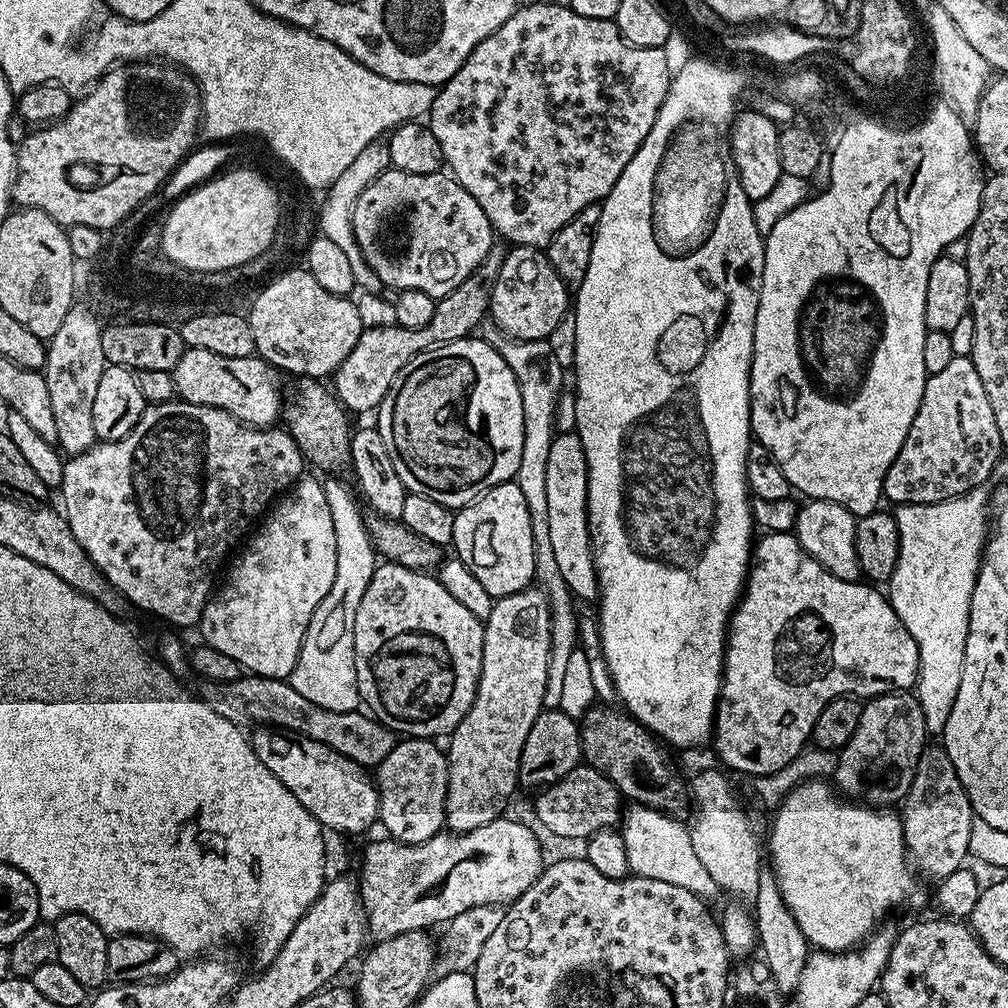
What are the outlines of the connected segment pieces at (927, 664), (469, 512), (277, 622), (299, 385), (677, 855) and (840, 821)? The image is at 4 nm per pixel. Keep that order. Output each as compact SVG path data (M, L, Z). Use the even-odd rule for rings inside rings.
M978 487L973 492L944 500L941 504L901 504L894 512L900 549L894 574L886 582L886 595L898 618L902 618L902 626L910 630L910 638L918 642L920 665L914 695L922 706L929 734L943 733L946 718L950 718L950 710L954 710L954 698L958 698L958 686L962 683L970 594L974 590L976 576L980 573L980 558L984 554L986 537L990 531L990 512L988 516L984 509L988 504L988 496L984 491L983 487Z
M515 482L499 484L484 492L479 500L474 500L470 504L456 512L454 518L454 538L451 547L456 548L455 555L465 564L486 586L486 590L493 598L518 594L522 589L529 587L533 583L532 575L536 572L536 549L538 543L531 537L530 515L526 506L525 495L519 490Z
M308 479L297 480L275 501L274 507L255 529L256 537L243 545L244 553L241 554L236 569L229 574L224 589L222 584L219 591L205 604L200 615L199 639L214 646L214 650L222 650L222 654L230 654L230 658L234 658L241 669L257 676L292 676L294 666L300 657L304 635L310 626L310 618L314 610L318 610L322 598L330 594L330 586L334 586L334 518L330 518L330 505L326 502L323 483L319 479Z
M300 378L295 381L292 388L292 401L285 403L282 408L282 420L286 425L286 431L296 439L296 445L300 447L300 452L304 455L305 461L312 464L324 474L336 474L339 468L347 469L352 459L352 433L353 425L348 425L349 413L343 404L336 399L331 391L323 388L321 381L316 378Z
M632 804L625 811L620 831L626 842L629 869L639 877L655 878L690 890L706 902L713 902L721 895L714 878L703 868L690 840L689 827L677 817L668 816L644 804ZM684 823L684 825L682 824Z
M827 779L805 780L796 785L795 788L788 789L787 796L779 801L780 809L776 812L776 817L772 820L772 829L768 832L768 846L766 842L766 856L772 859L770 870L776 875L778 890L794 916L794 922L802 930L802 934L808 939L809 945L813 949L822 952L847 952L861 944L872 935L874 929L885 919L884 916L891 908L896 908L899 904L904 904L916 892L917 873L911 864L908 863L908 852L904 849L904 826L899 815L895 811L881 810L871 806L865 806L860 802L853 802L845 798Z

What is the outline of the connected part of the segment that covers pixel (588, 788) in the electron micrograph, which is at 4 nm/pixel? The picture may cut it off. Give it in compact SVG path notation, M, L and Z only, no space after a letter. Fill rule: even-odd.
M587 766L570 770L566 778L547 785L536 796L536 820L548 832L564 840L587 841L598 830L616 828L622 820L622 797L602 773Z

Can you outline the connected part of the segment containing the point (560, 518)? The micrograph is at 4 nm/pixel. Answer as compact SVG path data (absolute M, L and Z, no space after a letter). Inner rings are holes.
M557 431L550 442L550 454L546 463L546 495L547 513L549 514L550 539L553 547L550 560L556 563L556 572L560 575L559 583L568 588L577 601L595 601L598 596L596 582L596 564L592 560L592 536L588 532L588 467L586 466L586 450L582 450L582 442L576 431Z

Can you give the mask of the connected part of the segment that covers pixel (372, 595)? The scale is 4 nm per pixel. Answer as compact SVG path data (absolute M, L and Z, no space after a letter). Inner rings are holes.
M391 562L377 563L374 574L370 578L370 586L366 586L366 594L362 594L362 602L358 602L358 614L354 614L354 666L356 667L356 685L360 691L363 707L377 720L397 734L408 738L441 738L447 737L466 718L470 706L476 697L476 687L480 681L482 670L482 650L484 649L484 626L482 621L474 618L466 606L459 602L442 586L435 575L426 572L415 572L401 564Z

